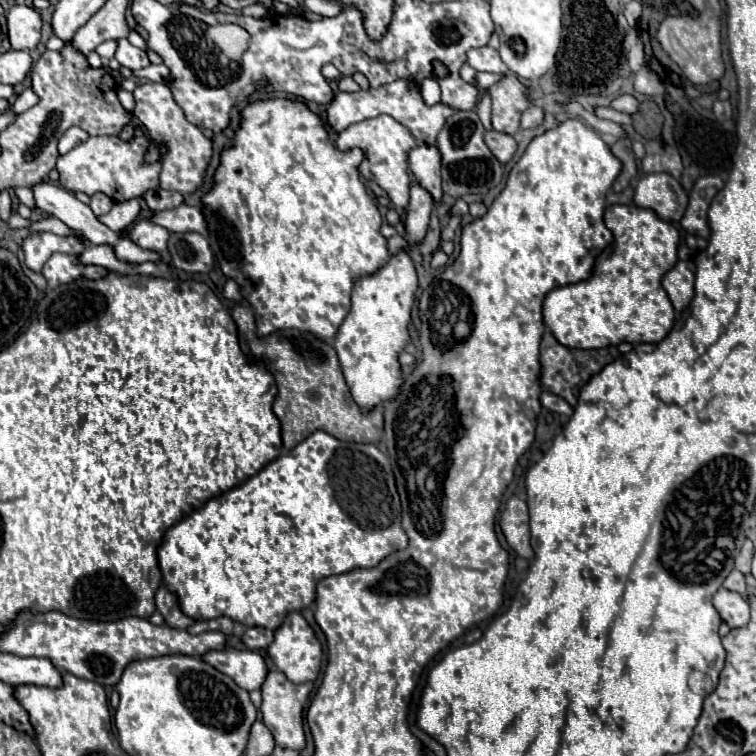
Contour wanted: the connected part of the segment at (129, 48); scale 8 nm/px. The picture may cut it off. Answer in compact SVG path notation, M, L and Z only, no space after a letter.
M120 39L120 41L118 41L116 61L118 61L121 66L127 67L133 71L150 65L148 55L146 55L142 49L138 49L138 47L130 45L130 43L128 43L128 39Z

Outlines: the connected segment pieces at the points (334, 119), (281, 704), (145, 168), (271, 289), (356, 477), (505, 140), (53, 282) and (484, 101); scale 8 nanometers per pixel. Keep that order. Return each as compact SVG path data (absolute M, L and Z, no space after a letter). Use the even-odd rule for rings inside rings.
M396 79L394 83L388 83L388 85L382 85L378 89L368 89L368 91L356 91L356 93L338 93L330 107L328 107L328 123L336 129L336 131L344 131L348 125L352 123L358 123L358 121L364 121L364 119L370 119L370 117L378 117L378 115L390 115L394 117L398 123L402 123L410 133L412 137L418 141L418 143L428 143L428 145L434 145L436 143L436 137L442 129L442 125L446 123L446 119L454 113L454 109L450 107L444 107L442 103L436 103L432 107L428 107L424 101L422 101L422 95L418 89L410 89L408 83L404 79Z
M270 669L260 691L262 691L262 721L264 725L272 731L274 739L276 739L276 745L280 747L288 747L288 749L304 749L306 745L306 739L304 739L304 729L302 729L302 709L304 709L304 703L308 701L308 695L312 691L312 683L300 683L300 685L294 685L290 683L282 671L278 669Z
M140 129L136 131L136 137L130 143L120 141L116 135L90 137L88 141L70 149L66 155L58 157L56 169L60 173L60 185L66 191L84 191L86 195L102 191L108 197L112 197L116 203L140 197L148 189L158 187L158 175L160 175L160 163L144 161L148 145L150 139Z
M286 97L256 99L248 103L240 115L242 115L240 127L234 133L232 145L224 147L220 153L220 165L212 177L214 185L202 197L202 213L208 227L208 243L214 253L216 265L224 273L224 277L240 285L242 297L248 301L248 305L256 315L256 327L260 337L270 335L272 331L278 331L278 329L294 327L300 331L310 331L322 339L332 339L340 323L350 311L350 293L352 293L354 279L378 271L388 261L386 239L380 235L380 223L382 223L380 211L372 201L372 197L366 193L366 187L360 183L360 175L358 175L358 165L364 159L364 153L360 149L350 149L342 153L338 147L334 147L322 119L314 111L310 111L310 107L304 101L298 101L298 99L286 99Z
M316 431L308 439L304 439L302 443L296 445L296 455L282 455L282 457L274 459L258 475L250 477L240 487L234 487L218 497L212 497L204 507L200 507L198 511L184 517L174 527L170 527L164 533L162 543L158 545L158 565L162 571L164 585L168 587L170 593L174 593L178 597L180 609L194 621L208 621L208 619L216 619L220 615L228 615L232 621L238 621L246 627L258 625L258 627L266 627L266 629L278 629L288 611L300 611L314 601L316 583L320 579L324 579L328 575L346 573L356 567L376 567L392 551L406 549L408 537L406 537L404 529L400 527L400 513L402 513L400 497L396 491L396 481L394 481L390 459L376 445L368 443L368 445L362 445L362 449L360 449L360 443L340 441L324 431Z
M490 129L484 133L486 145L490 147L490 151L496 155L496 159L500 159L500 163L508 163L516 151L516 141L512 135L508 133L500 133L496 129Z
M56 253L42 267L42 275L46 277L50 287L58 287L58 285L70 283L72 279L78 279L78 277L88 277L88 279L104 277L106 269L104 267L92 267L92 265L84 267L84 265L78 263L76 255Z
M484 93L484 95L482 95L482 99L480 99L478 107L476 107L476 113L480 115L480 119L482 119L484 127L486 127L486 129L490 129L492 125L490 125L490 95L488 95L488 93Z

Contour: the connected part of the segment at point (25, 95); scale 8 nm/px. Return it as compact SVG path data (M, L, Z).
M24 89L18 97L16 97L16 101L14 101L14 105L12 105L12 113L14 115L20 115L20 113L24 113L26 109L30 109L30 107L34 107L38 103L38 99L36 99L36 95L34 95L34 91L32 89Z

